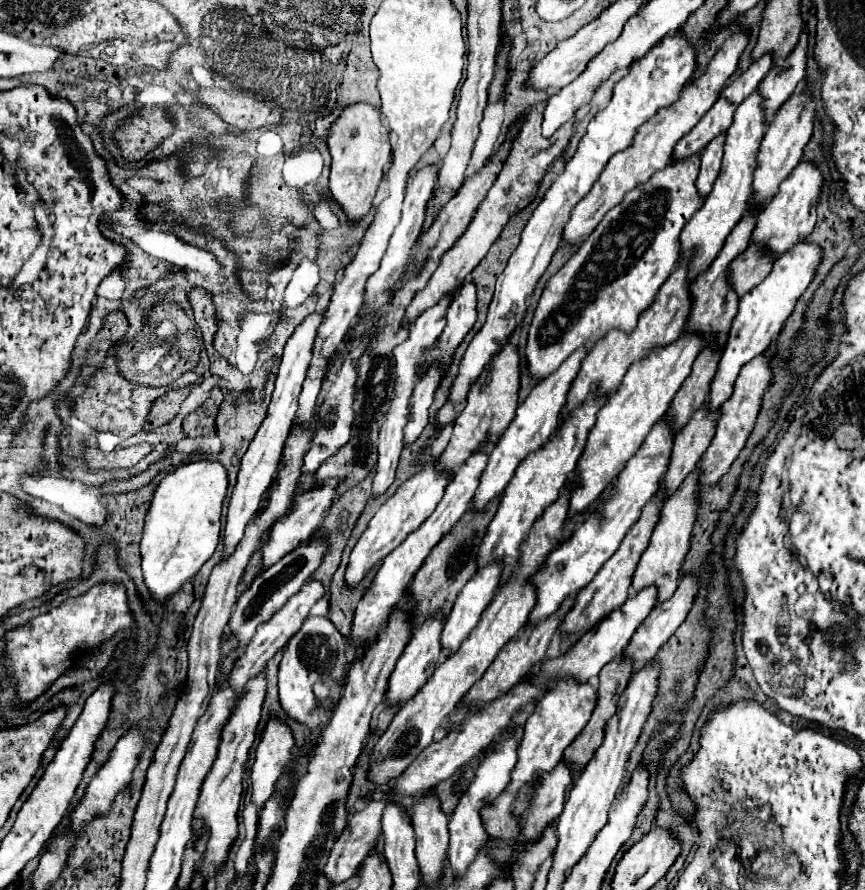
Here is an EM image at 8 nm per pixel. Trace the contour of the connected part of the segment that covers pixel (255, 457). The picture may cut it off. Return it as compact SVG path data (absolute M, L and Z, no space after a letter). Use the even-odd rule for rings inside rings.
M326 307L324 309L316 309L314 313L310 313L294 331L294 335L286 341L284 347L284 355L282 355L282 363L280 363L280 371L278 371L278 379L276 379L276 389L272 393L272 401L268 405L268 415L262 421L256 437L252 439L246 455L242 457L242 465L240 465L240 473L238 473L238 483L232 491L230 497L230 505L228 505L228 519L226 519L226 537L224 537L224 557L230 555L234 551L234 545L242 539L244 535L244 527L250 521L250 517L254 517L254 513L258 511L260 503L262 503L262 495L266 493L266 489L272 483L272 477L276 475L276 469L280 465L280 457L282 457L282 449L284 443L290 435L290 427L292 421L296 417L296 409L298 409L298 395L302 391L302 383L306 379L306 371L310 367L312 361L312 353L314 353L314 341L318 337L318 327L322 325L326 317Z

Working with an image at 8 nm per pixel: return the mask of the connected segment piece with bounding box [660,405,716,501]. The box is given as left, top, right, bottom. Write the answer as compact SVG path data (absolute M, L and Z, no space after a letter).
M702 405L702 409L698 409L698 413L692 415L688 425L674 437L670 463L660 479L660 493L664 501L682 485L688 473L696 469L700 453L704 453L708 441L712 439L712 421L716 421L716 413L712 413L712 417L704 417Z

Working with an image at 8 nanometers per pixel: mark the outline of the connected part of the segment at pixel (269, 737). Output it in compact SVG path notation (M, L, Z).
M270 717L256 747L256 761L252 769L252 799L258 805L258 811L264 807L268 795L272 795L278 775L290 763L294 745L290 727L282 719Z

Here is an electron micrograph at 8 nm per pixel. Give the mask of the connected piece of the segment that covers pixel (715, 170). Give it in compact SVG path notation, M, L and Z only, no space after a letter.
M724 135L712 139L708 147L700 153L700 173L696 179L696 189L702 199L708 197L712 191L712 185L720 173L720 161L722 161L722 145L724 145Z

